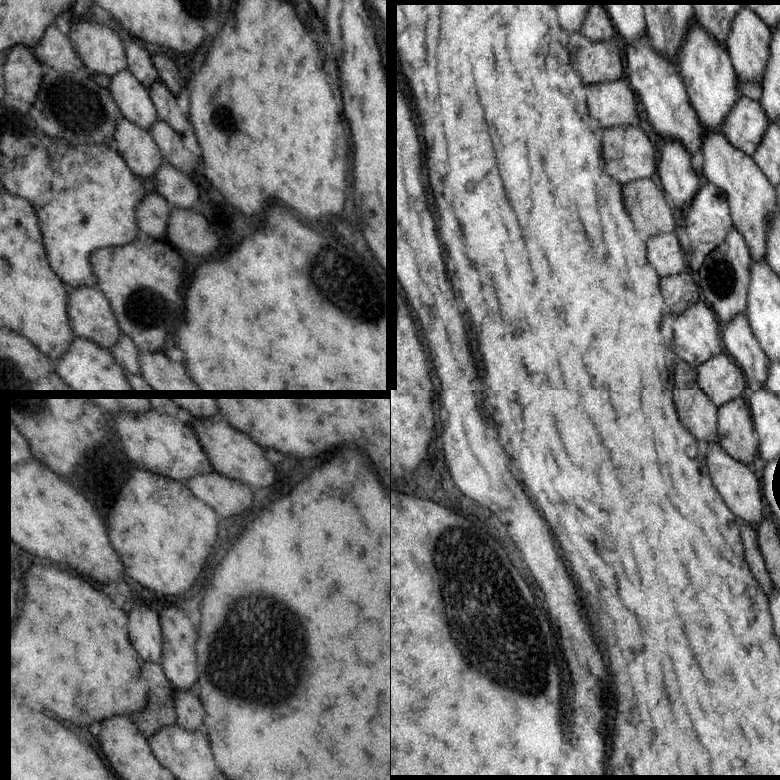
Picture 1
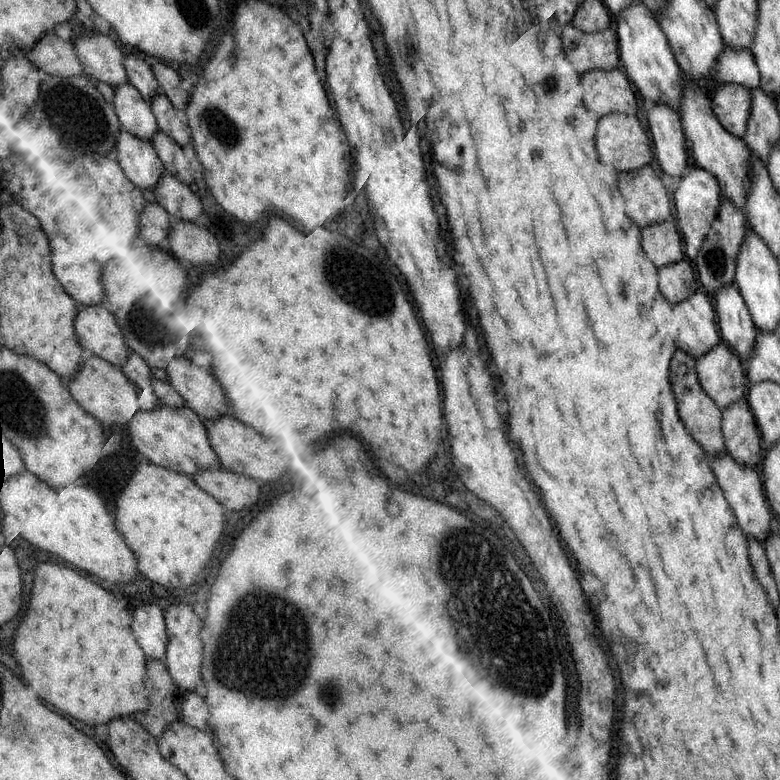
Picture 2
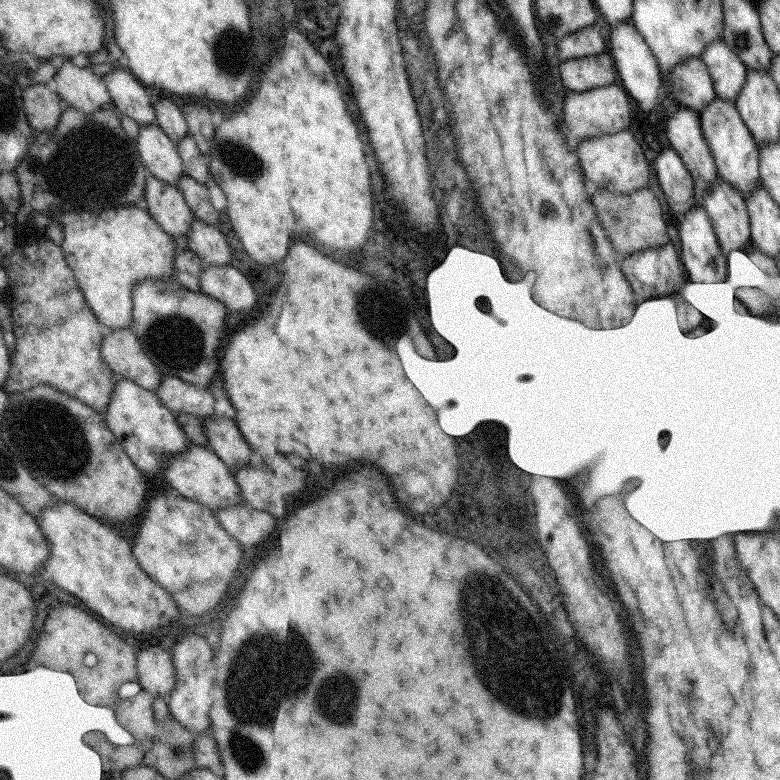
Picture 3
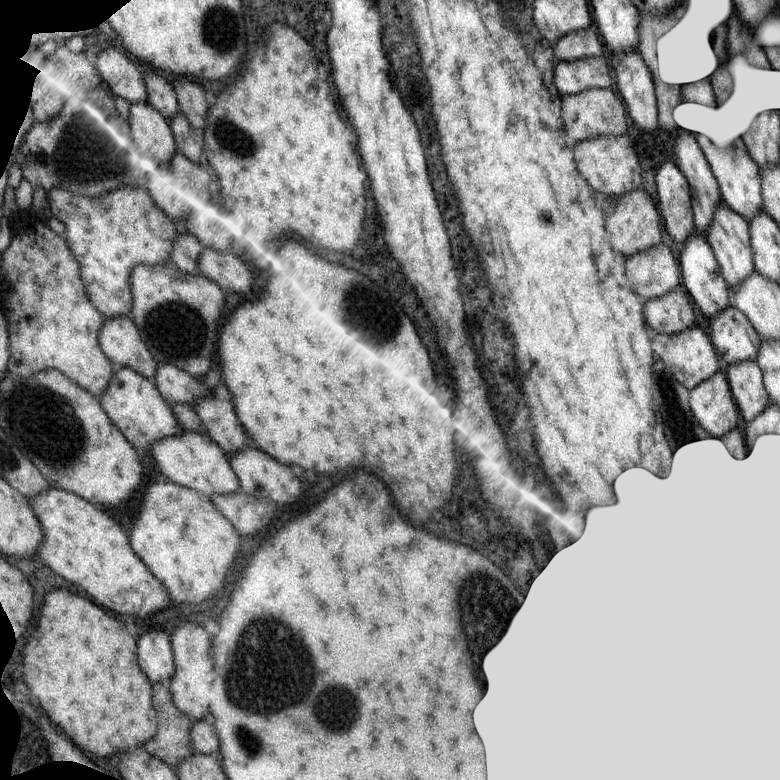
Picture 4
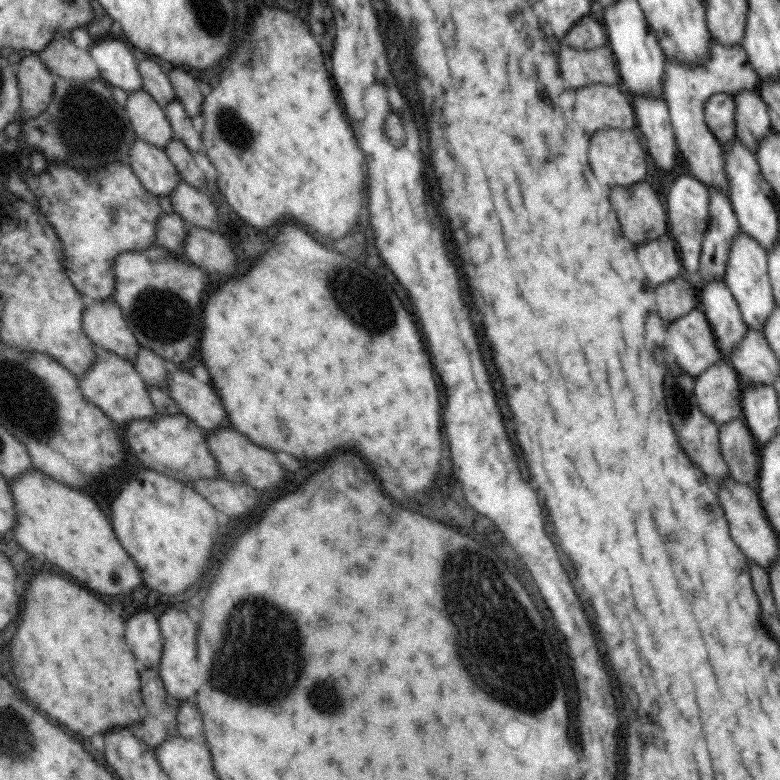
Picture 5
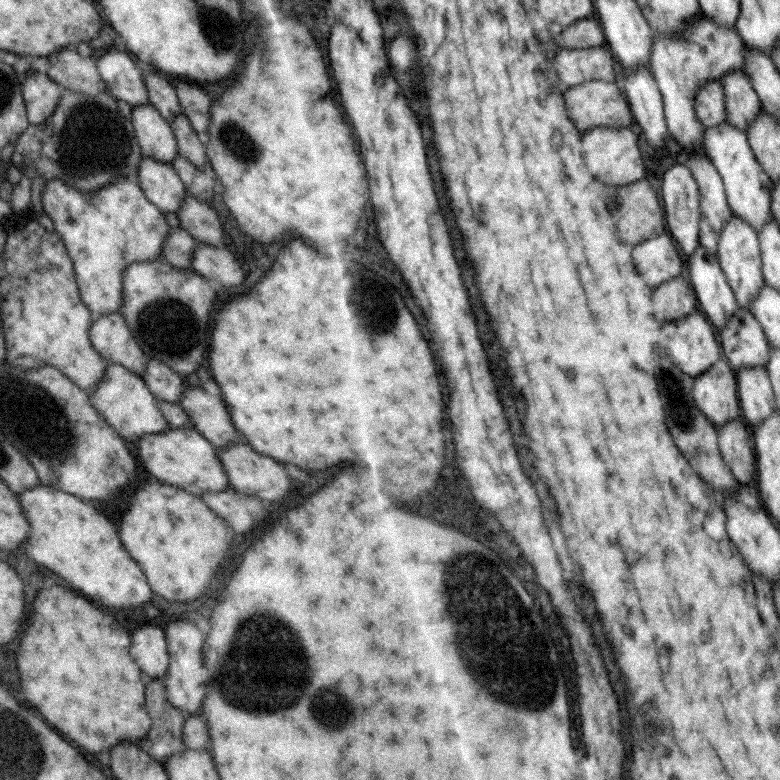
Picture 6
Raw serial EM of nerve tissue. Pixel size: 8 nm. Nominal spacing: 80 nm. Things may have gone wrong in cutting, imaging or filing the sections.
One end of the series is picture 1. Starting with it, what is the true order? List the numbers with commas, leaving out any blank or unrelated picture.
1, 2, 5, 6, 4, 3

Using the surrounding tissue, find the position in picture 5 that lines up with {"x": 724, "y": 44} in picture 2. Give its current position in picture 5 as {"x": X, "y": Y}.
{"x": 721, "y": 55}

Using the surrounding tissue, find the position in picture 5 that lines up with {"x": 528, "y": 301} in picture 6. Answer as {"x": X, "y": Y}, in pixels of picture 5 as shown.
{"x": 530, "y": 308}

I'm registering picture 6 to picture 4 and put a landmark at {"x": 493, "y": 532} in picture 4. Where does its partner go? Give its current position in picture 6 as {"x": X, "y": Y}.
{"x": 487, "y": 522}

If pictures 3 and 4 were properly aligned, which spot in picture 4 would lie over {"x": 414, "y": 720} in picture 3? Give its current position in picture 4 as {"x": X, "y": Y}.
{"x": 418, "y": 734}

